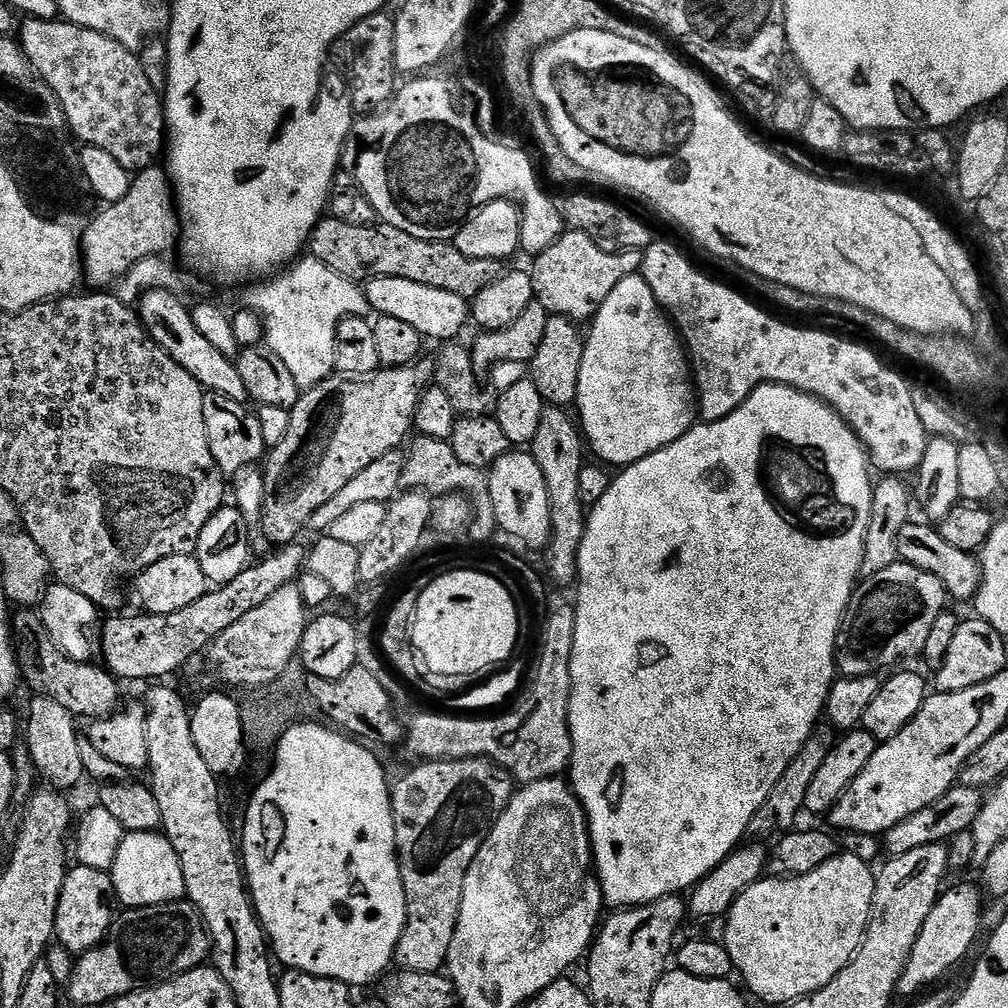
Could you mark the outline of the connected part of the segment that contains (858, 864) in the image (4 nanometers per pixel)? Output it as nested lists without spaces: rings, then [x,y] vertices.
[[[837,854],[830,862],[818,866],[805,876],[761,878],[734,902],[728,911],[723,945],[732,959],[732,967],[744,979],[743,987],[768,1004],[786,1006],[811,992],[826,987],[847,964],[852,963],[864,940],[868,919],[872,916],[876,877],[862,858]]]

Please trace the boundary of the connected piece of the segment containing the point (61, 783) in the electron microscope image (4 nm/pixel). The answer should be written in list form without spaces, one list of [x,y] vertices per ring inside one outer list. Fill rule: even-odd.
[[[33,695],[28,704],[28,724],[26,720],[26,732],[28,728],[28,741],[26,747],[32,755],[32,761],[37,773],[44,776],[49,785],[57,790],[69,790],[81,779],[85,779],[86,773],[82,766],[82,753],[78,750],[78,742],[82,739],[81,733],[76,733],[77,717],[73,716],[66,706],[58,706],[45,696]]]

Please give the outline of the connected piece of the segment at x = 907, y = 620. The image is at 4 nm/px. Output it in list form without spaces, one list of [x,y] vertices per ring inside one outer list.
[[[897,562],[894,566],[886,566],[886,570],[861,579],[852,594],[852,601],[844,612],[842,631],[836,636],[836,667],[840,676],[876,676],[879,668],[895,669],[907,656],[919,657],[926,646],[926,637],[934,622],[938,622],[938,614],[946,610],[944,603],[950,597],[944,589],[944,583],[934,574],[922,570],[913,564]]]

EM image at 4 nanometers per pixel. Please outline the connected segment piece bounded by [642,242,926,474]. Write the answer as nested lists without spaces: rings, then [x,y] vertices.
[[[654,242],[644,249],[642,253],[642,275],[650,286],[650,290],[654,290],[654,298],[660,303],[668,319],[672,321],[686,349],[686,355],[690,361],[694,377],[694,387],[698,397],[698,416],[701,421],[707,422],[726,418],[731,412],[735,412],[737,408],[740,408],[742,402],[746,402],[746,398],[750,398],[752,391],[755,388],[759,388],[762,384],[785,384],[791,388],[796,388],[800,392],[809,392],[810,395],[818,397],[819,400],[825,400],[854,429],[856,437],[864,443],[865,448],[868,450],[868,455],[873,461],[880,459],[900,460],[901,469],[899,468],[899,471],[904,474],[908,474],[908,471],[911,473],[919,465],[920,455],[923,454],[926,443],[926,433],[921,420],[918,418],[918,410],[914,410],[913,385],[908,385],[894,369],[887,368],[870,349],[863,348],[862,345],[855,344],[852,340],[843,340],[840,336],[831,336],[828,332],[815,332],[812,328],[795,328],[794,325],[787,324],[786,321],[779,320],[778,317],[771,316],[768,312],[763,312],[758,305],[751,304],[742,293],[735,292],[734,289],[727,288],[726,285],[719,284],[716,280],[711,280],[704,272],[699,272],[672,244]]]

